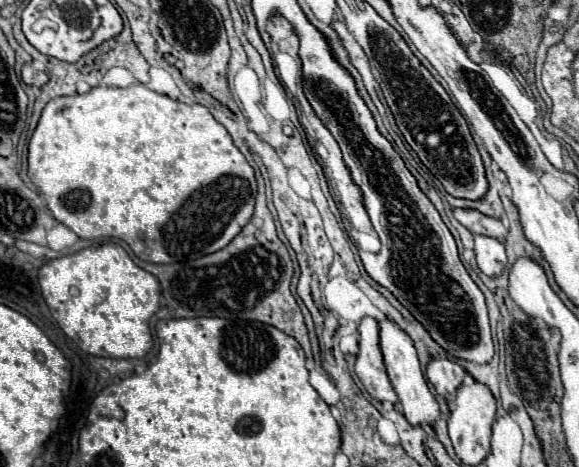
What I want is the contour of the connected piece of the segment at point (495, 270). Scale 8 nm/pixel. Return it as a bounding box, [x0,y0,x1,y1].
[475,235,507,277]

